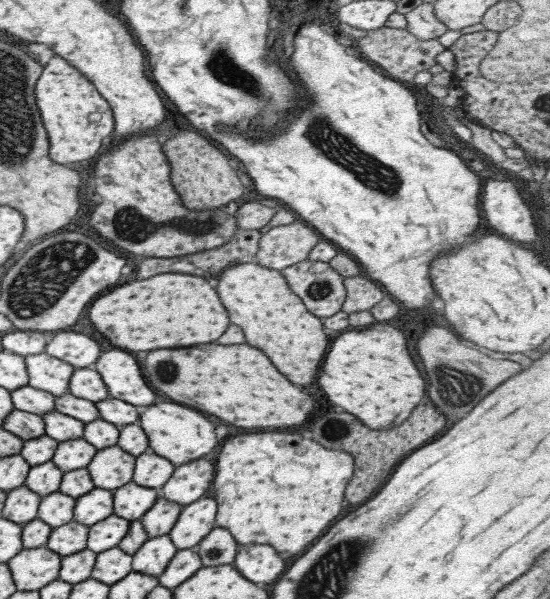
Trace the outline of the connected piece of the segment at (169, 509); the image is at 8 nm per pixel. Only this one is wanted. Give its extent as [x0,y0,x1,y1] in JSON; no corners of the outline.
[140,494,183,538]

